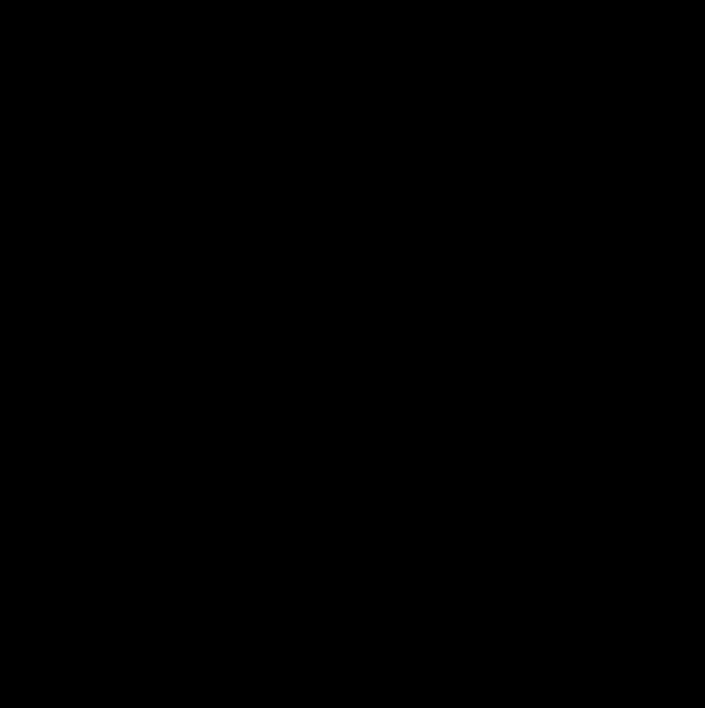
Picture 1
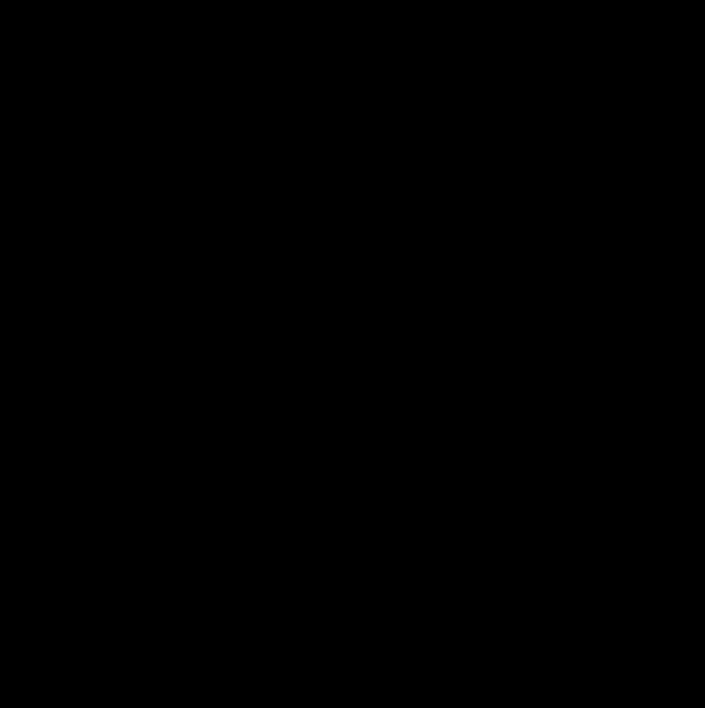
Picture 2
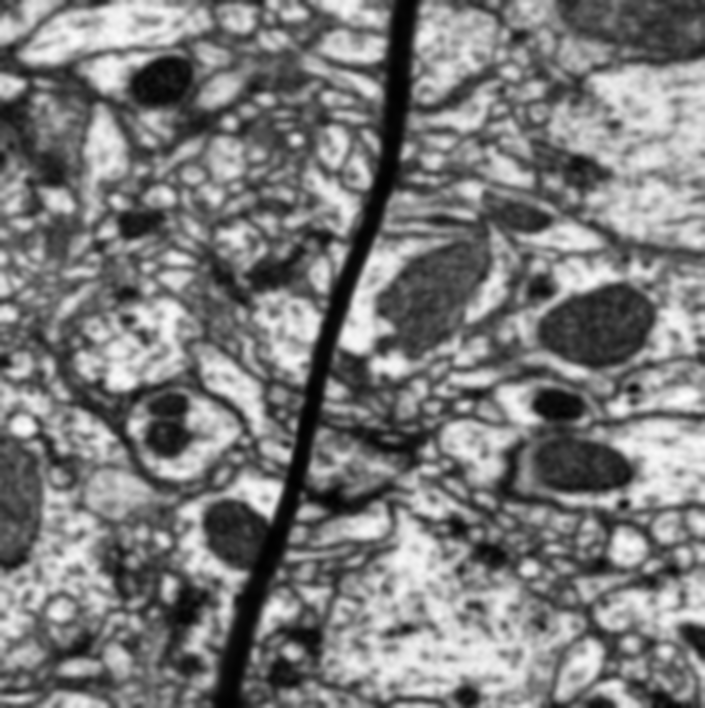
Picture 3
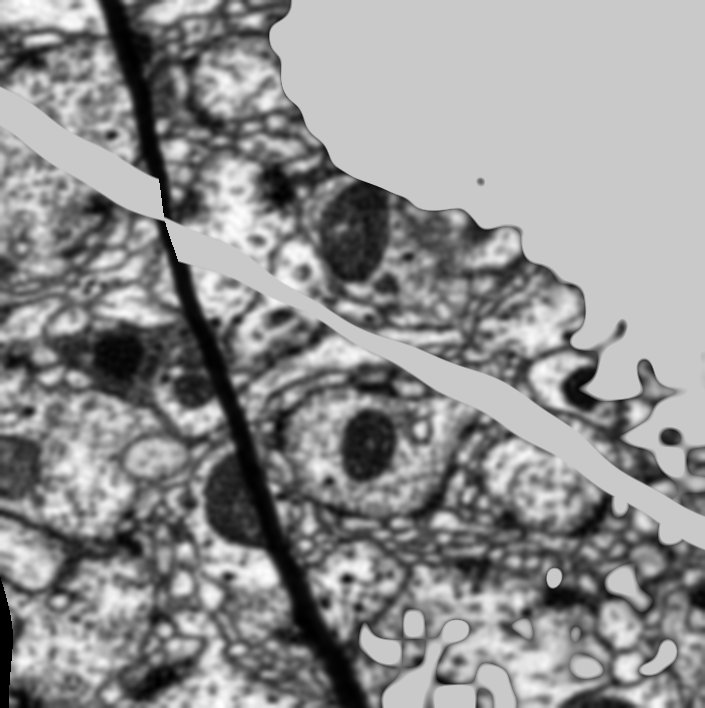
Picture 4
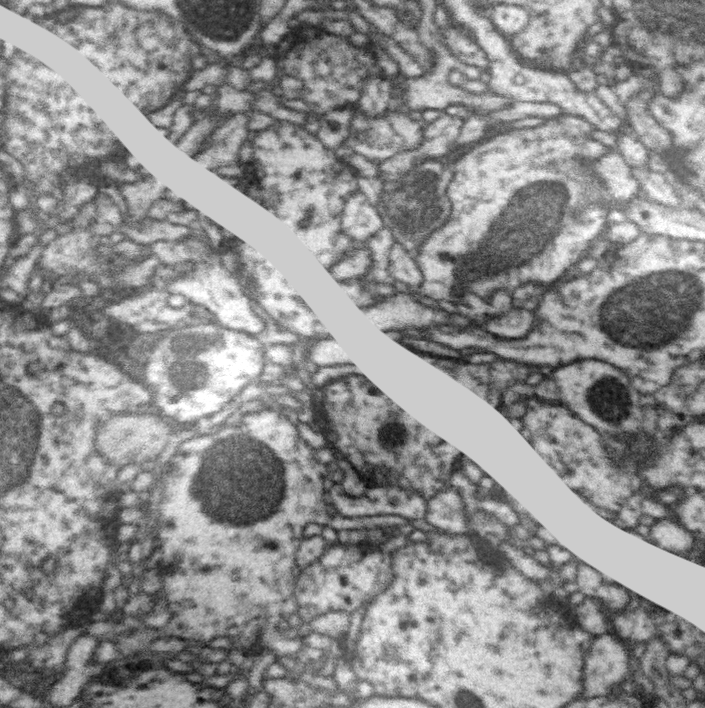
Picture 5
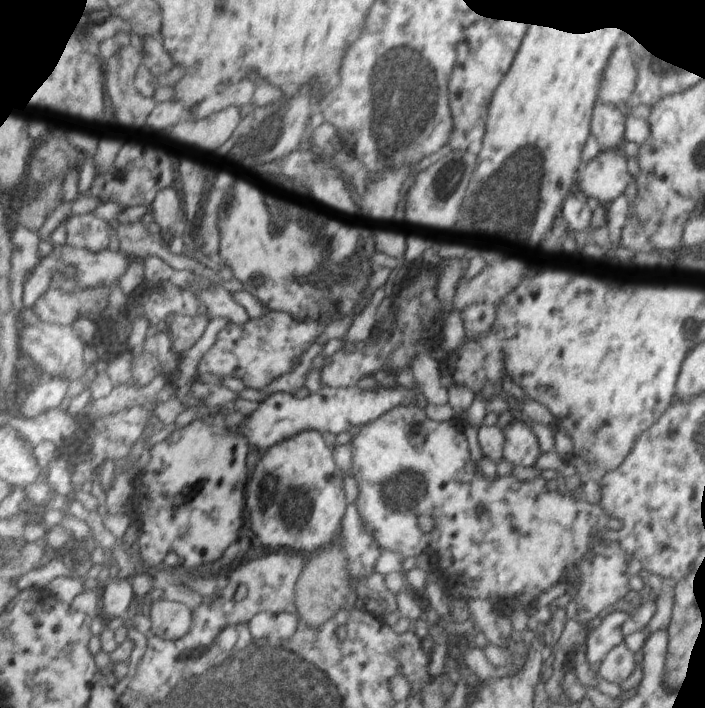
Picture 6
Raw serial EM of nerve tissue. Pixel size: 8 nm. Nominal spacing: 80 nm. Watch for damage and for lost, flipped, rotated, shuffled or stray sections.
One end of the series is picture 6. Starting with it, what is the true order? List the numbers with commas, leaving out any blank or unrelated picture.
6, 3, 5, 4

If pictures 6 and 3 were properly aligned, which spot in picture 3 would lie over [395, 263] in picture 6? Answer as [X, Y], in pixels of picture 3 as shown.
[391, 422]

